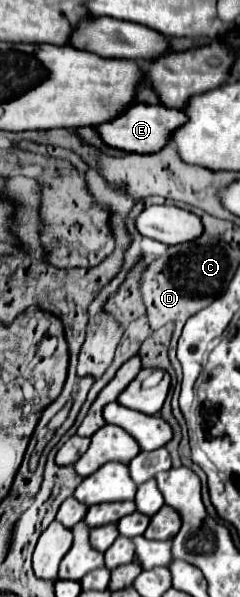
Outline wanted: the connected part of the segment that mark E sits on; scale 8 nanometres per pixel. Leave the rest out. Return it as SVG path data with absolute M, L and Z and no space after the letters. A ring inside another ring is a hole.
M131 104L127 110L123 110L117 118L99 124L97 134L101 136L101 140L111 146L111 148L119 148L125 152L139 152L139 154L153 154L159 148L163 148L169 140L169 134L175 130L175 126L179 128L183 122L187 120L187 116L181 110L173 110L173 108L165 108L161 104L157 106L149 106L149 104Z

